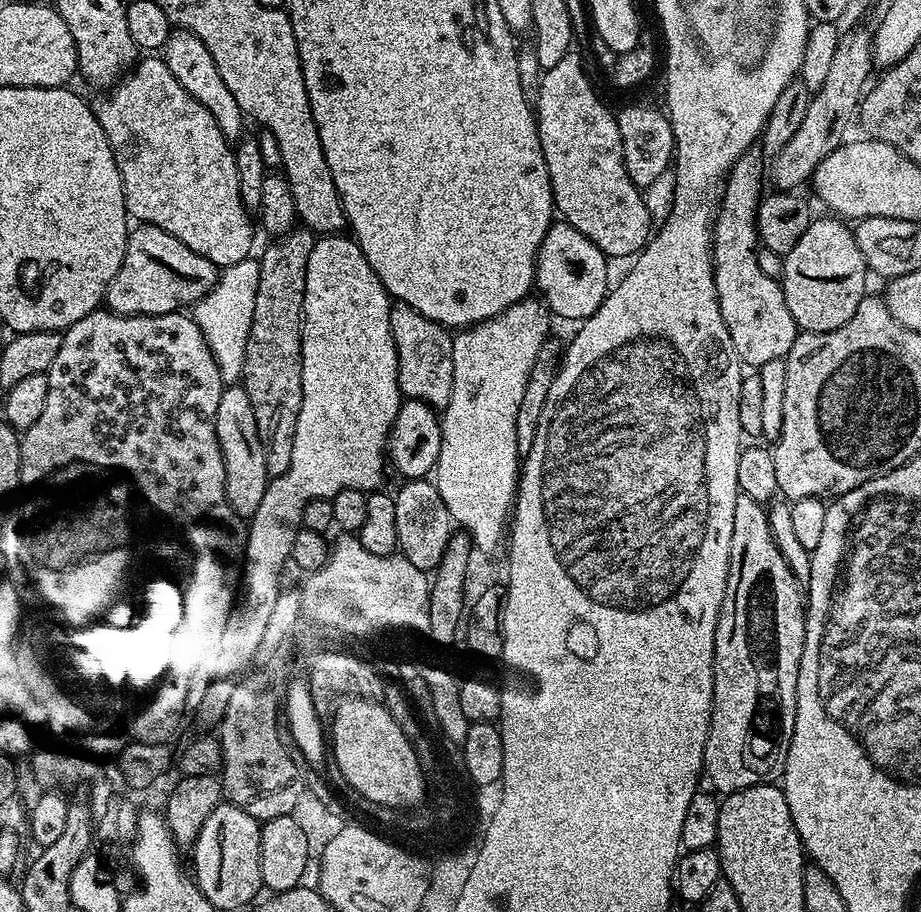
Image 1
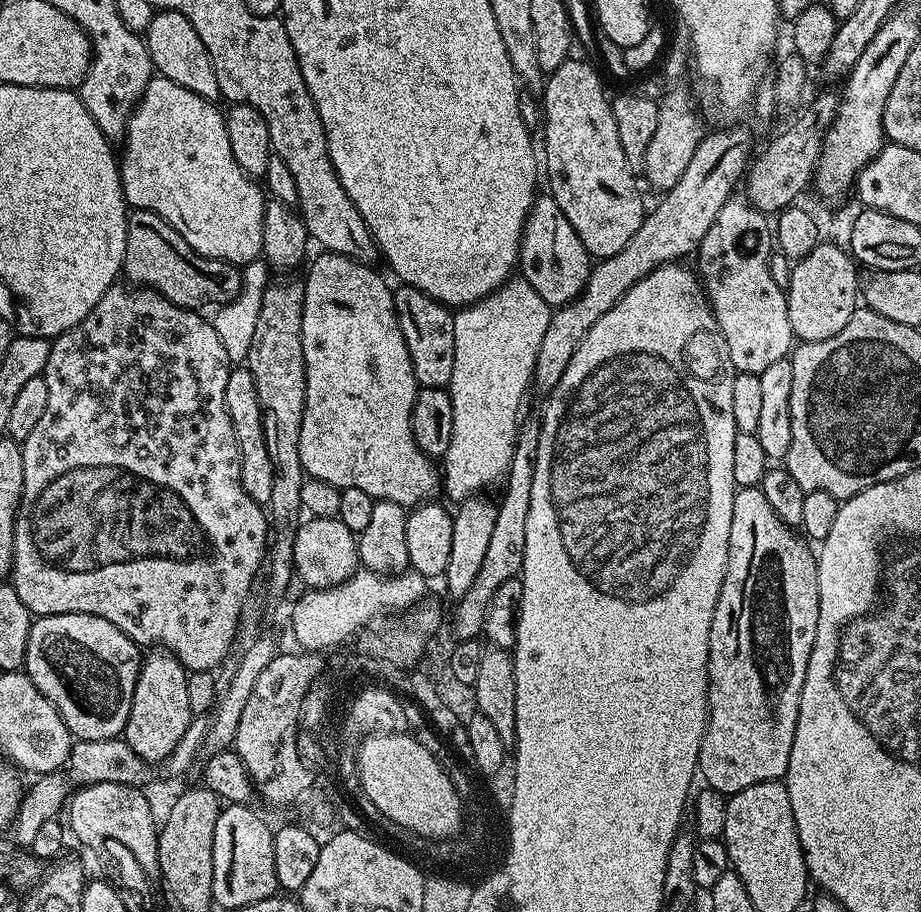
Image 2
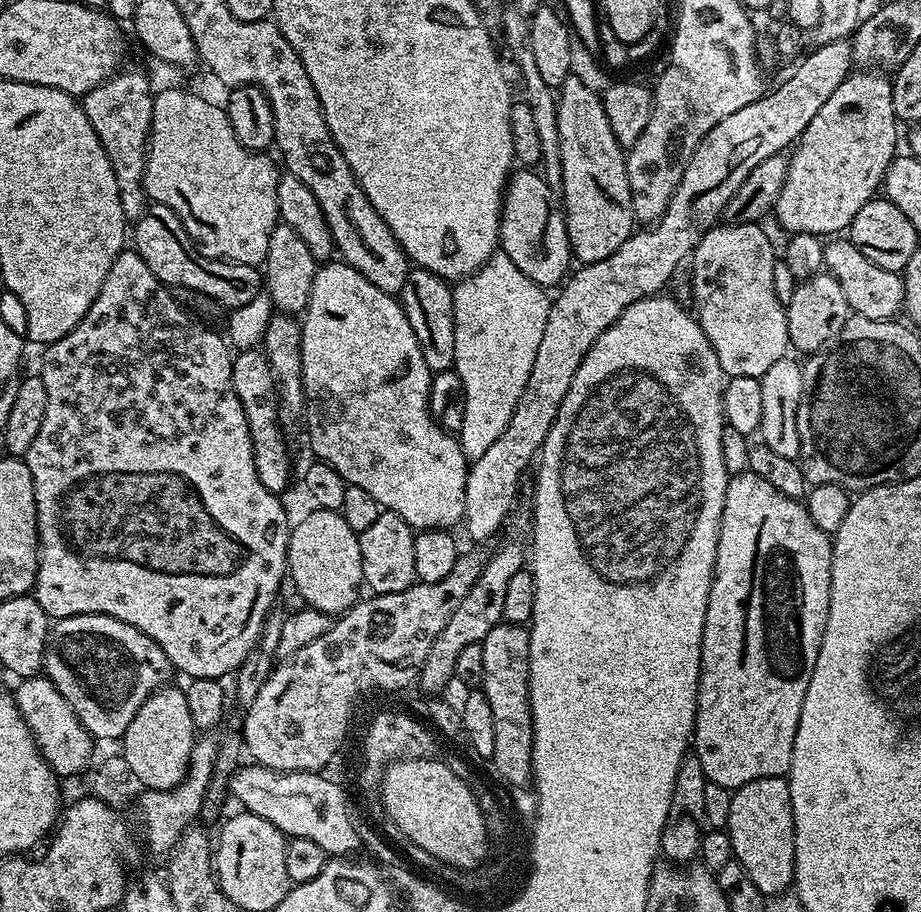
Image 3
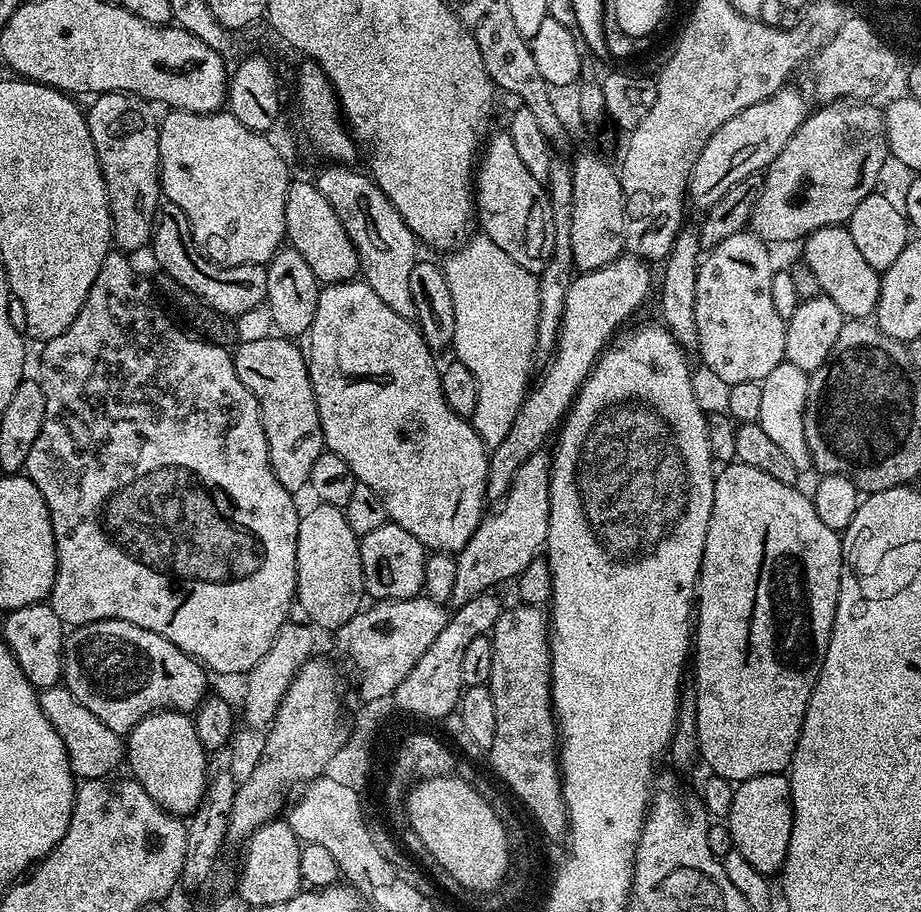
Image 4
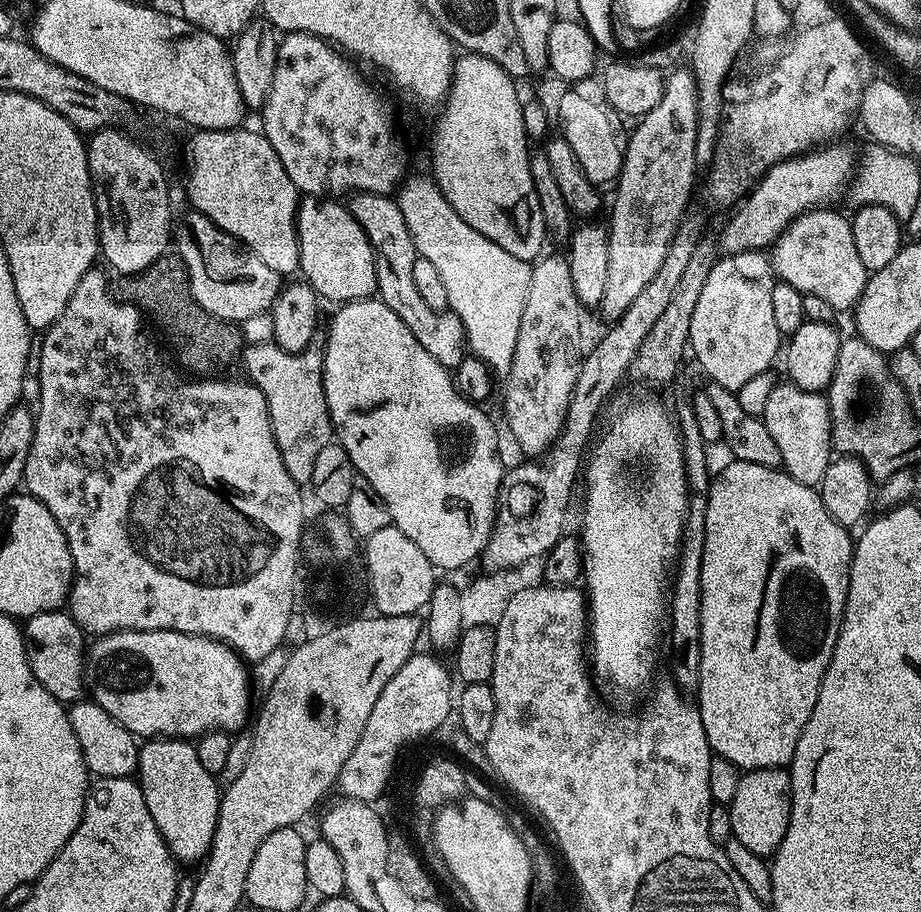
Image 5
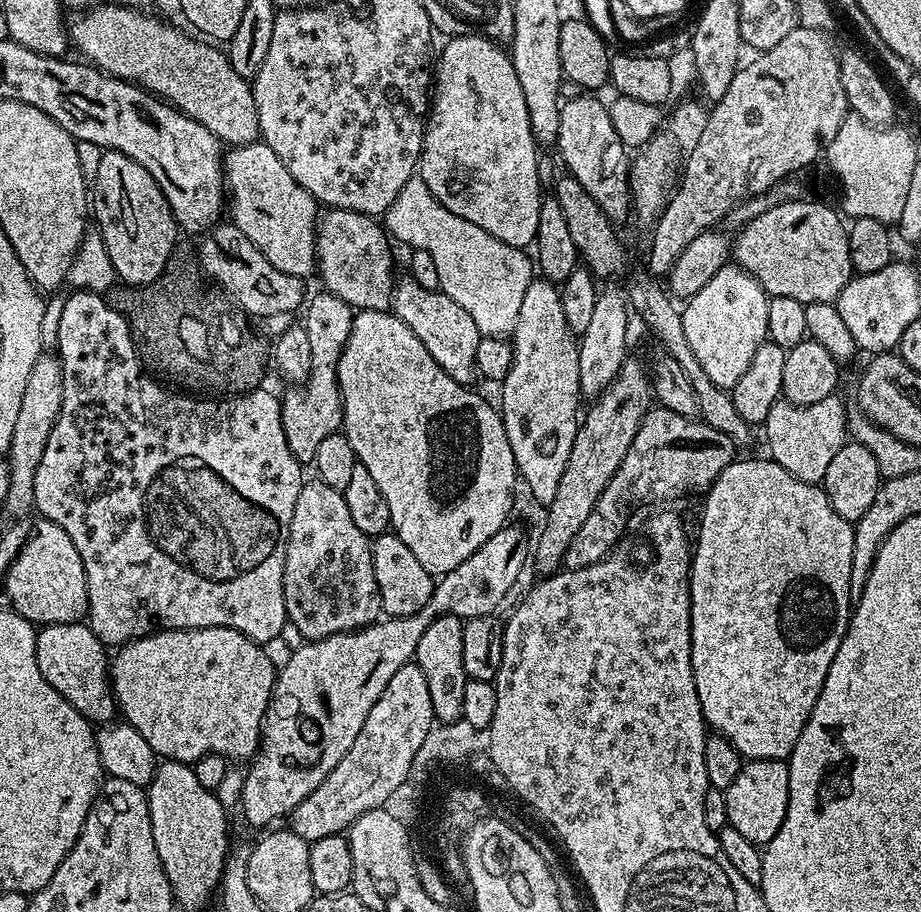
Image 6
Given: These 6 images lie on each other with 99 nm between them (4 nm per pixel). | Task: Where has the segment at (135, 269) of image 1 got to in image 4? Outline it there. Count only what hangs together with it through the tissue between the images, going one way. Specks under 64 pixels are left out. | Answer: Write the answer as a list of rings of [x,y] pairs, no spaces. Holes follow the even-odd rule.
[[[167,202],[156,209],[154,231],[150,241],[150,249],[160,263],[160,272],[174,278],[188,292],[196,295],[213,312],[219,312],[225,318],[241,316],[246,310],[254,310],[265,303],[267,271],[259,264],[230,264],[221,266],[207,259],[192,238],[190,222],[178,206]]]

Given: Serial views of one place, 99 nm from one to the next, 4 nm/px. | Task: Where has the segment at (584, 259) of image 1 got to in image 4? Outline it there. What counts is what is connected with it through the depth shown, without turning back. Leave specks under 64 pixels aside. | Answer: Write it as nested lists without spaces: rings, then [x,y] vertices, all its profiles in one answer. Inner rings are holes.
[[[500,130],[492,137],[487,137],[482,148],[482,155],[474,169],[474,216],[482,227],[483,235],[488,236],[494,246],[506,250],[518,266],[522,266],[527,272],[540,273],[550,262],[554,250],[554,218],[548,201],[548,190],[543,183],[534,180],[533,175],[522,166],[522,159],[514,150],[514,143],[507,130]]]

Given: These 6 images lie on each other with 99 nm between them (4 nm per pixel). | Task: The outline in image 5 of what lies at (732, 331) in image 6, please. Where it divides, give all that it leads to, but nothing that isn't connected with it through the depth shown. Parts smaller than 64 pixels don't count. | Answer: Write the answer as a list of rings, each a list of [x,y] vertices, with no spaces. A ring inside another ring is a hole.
[[[763,251],[721,255],[713,265],[702,286],[702,295],[694,306],[688,335],[691,355],[692,352],[696,355],[701,370],[709,376],[707,379],[711,383],[736,393],[739,388],[746,386],[746,382],[750,382],[750,378],[769,371],[775,360],[777,363],[782,352],[782,334],[774,323],[774,310],[770,299],[773,283],[772,266]]]

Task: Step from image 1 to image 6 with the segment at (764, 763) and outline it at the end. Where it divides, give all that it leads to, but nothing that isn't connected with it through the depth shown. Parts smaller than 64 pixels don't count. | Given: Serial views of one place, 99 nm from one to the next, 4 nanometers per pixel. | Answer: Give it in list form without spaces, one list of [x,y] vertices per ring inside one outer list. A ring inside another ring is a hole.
[[[763,459],[733,460],[730,466],[726,466],[726,470],[722,470],[722,474],[718,474],[712,487],[707,489],[703,497],[704,513],[700,516],[700,533],[697,536],[695,533],[694,536],[690,578],[692,669],[704,723],[713,733],[725,736],[745,761],[784,760],[792,755],[814,710],[814,702],[818,702],[818,694],[822,694],[822,682],[826,682],[830,662],[834,662],[834,654],[838,654],[838,646],[842,646],[842,638],[848,629],[848,618],[854,607],[850,598],[850,570],[854,562],[854,538],[858,532],[857,529],[852,529],[855,528],[853,521],[842,518],[842,514],[838,514],[838,510],[830,506],[830,498],[820,484],[802,482],[782,470],[782,466],[778,466],[775,460]]]

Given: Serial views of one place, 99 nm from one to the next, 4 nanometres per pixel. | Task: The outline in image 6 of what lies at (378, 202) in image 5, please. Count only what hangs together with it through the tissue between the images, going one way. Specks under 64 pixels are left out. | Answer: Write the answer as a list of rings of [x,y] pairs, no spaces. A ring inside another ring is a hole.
[[[404,274],[395,281],[390,311],[393,316],[406,322],[410,330],[414,330],[418,342],[430,350],[434,362],[438,362],[438,366],[442,366],[442,370],[446,370],[454,382],[465,386],[473,383],[472,372],[474,376],[477,371],[476,355],[481,334],[478,326],[474,326],[474,318],[470,318],[470,314],[466,314],[466,310],[462,310],[454,298],[439,290],[426,290],[418,286],[410,274]]]

